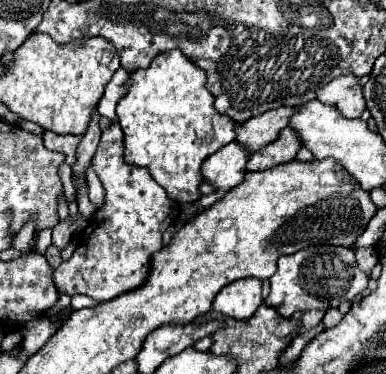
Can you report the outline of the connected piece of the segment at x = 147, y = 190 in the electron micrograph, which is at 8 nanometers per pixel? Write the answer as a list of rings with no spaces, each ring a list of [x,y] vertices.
[[[113,122],[103,130],[93,156],[93,170],[105,188],[105,204],[91,216],[73,256],[53,272],[55,288],[61,294],[85,294],[97,302],[107,302],[139,288],[149,276],[151,256],[163,248],[163,232],[177,216],[177,202],[169,200],[149,172],[129,168],[123,160],[123,148],[121,126]]]

